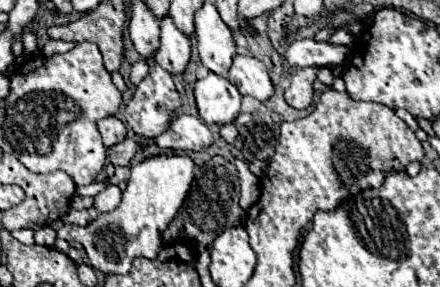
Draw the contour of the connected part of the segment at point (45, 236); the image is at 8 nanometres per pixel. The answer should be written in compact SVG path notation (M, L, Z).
M44 226L44 228L36 230L34 238L36 238L36 242L38 242L38 244L44 244L44 246L54 246L54 242L56 242L56 232L54 232L50 226Z

